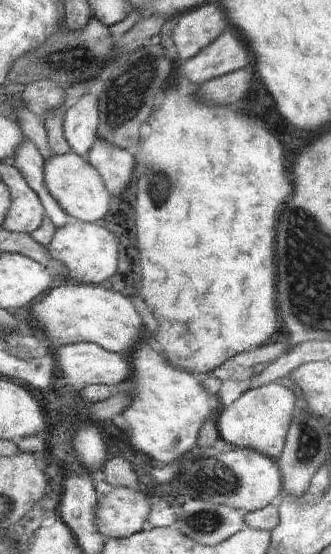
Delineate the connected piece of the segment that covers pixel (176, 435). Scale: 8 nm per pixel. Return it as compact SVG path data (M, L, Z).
M142 342L129 357L133 362L134 374L131 377L134 382L130 388L130 406L123 414L130 429L121 431L123 439L158 465L178 462L195 449L205 422L214 414L213 396L203 386L204 378L172 368L172 364L166 362L166 358L148 342Z

